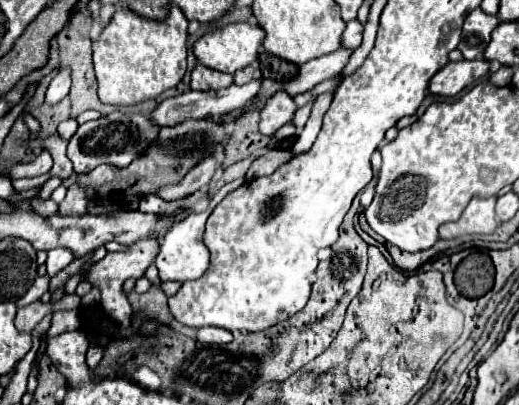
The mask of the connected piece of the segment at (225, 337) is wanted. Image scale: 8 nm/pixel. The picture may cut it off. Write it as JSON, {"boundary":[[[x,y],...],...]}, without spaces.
{"boundary":[[[201,328],[197,330],[197,336],[195,336],[199,342],[203,344],[227,344],[233,340],[233,334],[229,330],[223,330],[223,328]]]}

